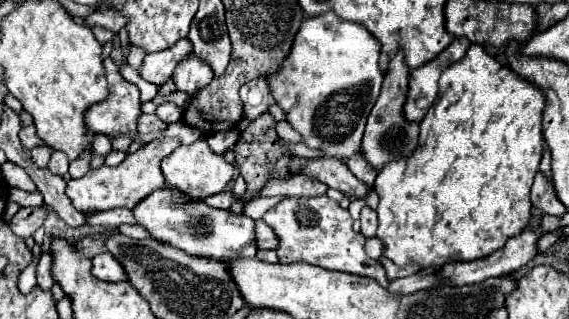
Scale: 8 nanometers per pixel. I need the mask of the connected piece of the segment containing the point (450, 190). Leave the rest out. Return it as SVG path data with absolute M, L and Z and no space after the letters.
M471 44L469 50L465 52L465 56L457 62L453 62L443 76L439 78L439 94L435 104L429 108L429 112L425 114L425 118L421 120L419 128L419 144L417 150L407 156L407 158L399 158L395 162L389 162L383 166L383 170L379 172L379 176L375 178L375 192L379 194L379 206L377 206L377 216L379 216L379 228L377 228L377 238L387 246L385 256L391 258L397 266L407 266L407 264L423 264L423 268L427 266L443 266L449 260L477 260L483 256L489 256L491 252L503 248L503 244L519 234L529 218L531 218L531 202L529 202L529 190L533 184L533 178L539 170L539 162L541 162L541 154L543 154L543 126L541 126L541 118L543 118L543 108L545 108L545 94L529 80L523 80L519 74L515 74L509 66L501 64L497 58L489 56L485 52L483 46L479 44Z

